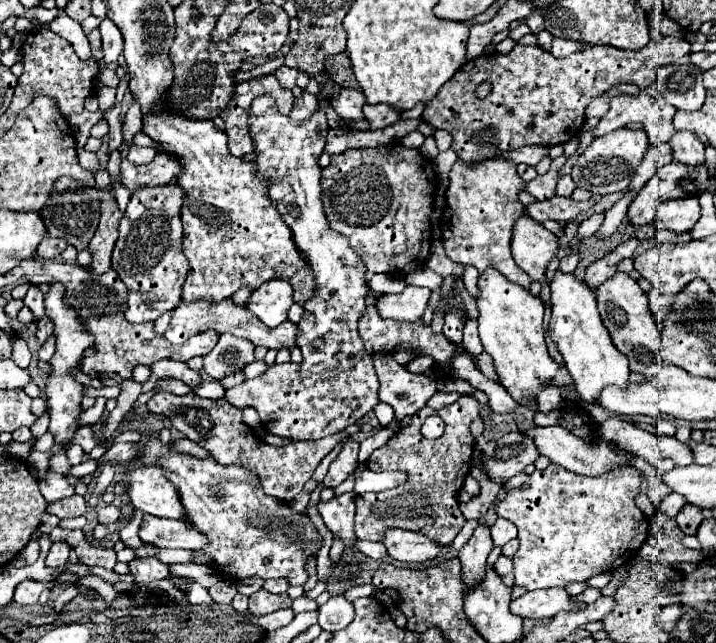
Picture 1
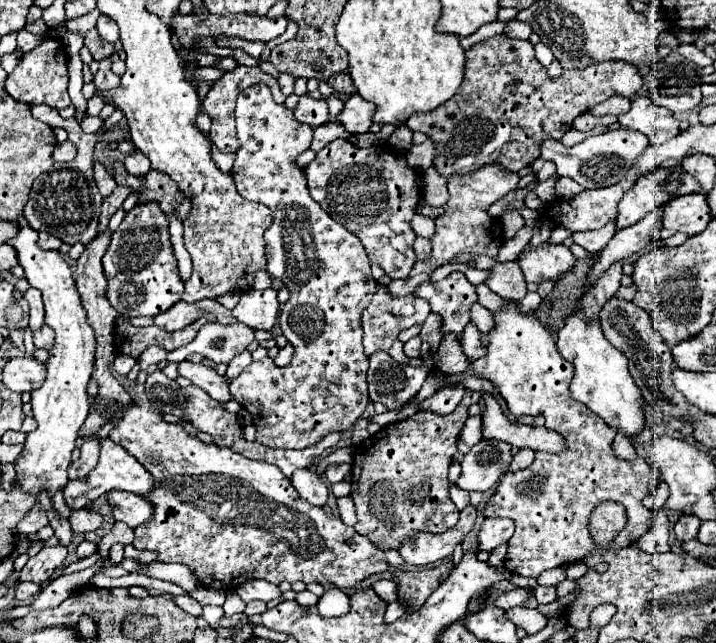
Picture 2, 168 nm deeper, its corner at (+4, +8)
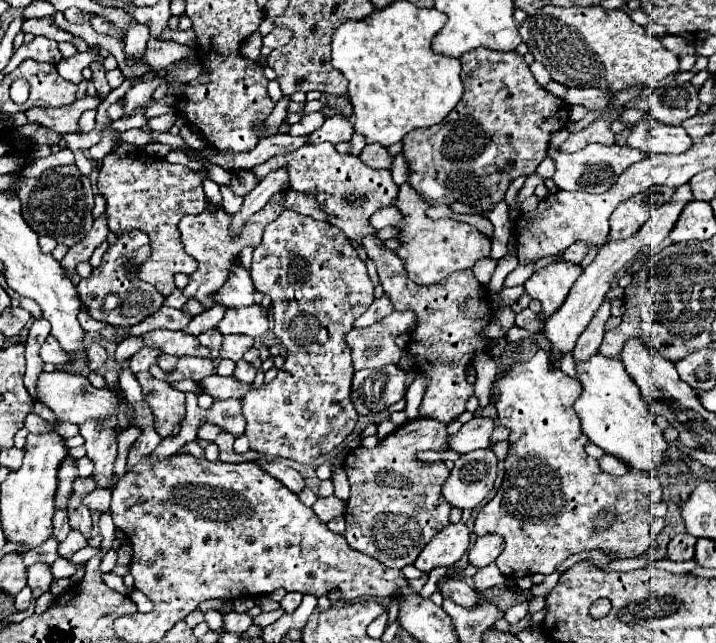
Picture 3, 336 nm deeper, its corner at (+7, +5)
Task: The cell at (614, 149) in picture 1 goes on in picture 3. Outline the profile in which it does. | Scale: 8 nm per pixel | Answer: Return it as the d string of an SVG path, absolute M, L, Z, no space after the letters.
M588 144L586 148L582 148L580 152L574 154L566 154L560 150L548 150L548 154L554 158L556 162L556 172L552 176L552 180L556 182L556 186L560 190L568 190L568 192L588 192L588 194L600 194L606 192L614 180L632 164L640 162L644 158L644 154L636 148L630 146L604 146L604 144Z

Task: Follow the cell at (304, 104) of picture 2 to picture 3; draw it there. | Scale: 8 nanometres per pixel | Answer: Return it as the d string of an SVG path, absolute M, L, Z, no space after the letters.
M312 112L312 114L304 114L300 122L292 124L290 132L292 132L294 136L308 136L308 134L312 134L314 130L318 130L322 124L324 124L324 114L322 114L322 112Z

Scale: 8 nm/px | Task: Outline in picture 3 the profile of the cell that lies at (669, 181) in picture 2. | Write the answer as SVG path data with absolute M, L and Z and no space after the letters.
M636 194L634 198L622 202L610 216L610 240L624 240L638 232L638 228L648 220L648 212L652 210L650 204L646 204L646 194Z

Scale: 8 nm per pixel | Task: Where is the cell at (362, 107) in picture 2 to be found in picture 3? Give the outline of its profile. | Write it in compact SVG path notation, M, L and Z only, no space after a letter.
M338 114L338 116L326 118L326 122L322 124L322 128L318 128L316 132L312 132L308 136L308 144L320 144L320 142L330 142L330 144L350 142L352 134L354 134L352 122Z

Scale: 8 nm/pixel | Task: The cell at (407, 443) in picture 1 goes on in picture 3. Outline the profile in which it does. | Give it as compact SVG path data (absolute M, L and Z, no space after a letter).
M418 418L400 426L376 448L354 448L344 458L344 470L350 482L350 498L344 514L346 542L350 548L376 558L388 568L414 564L420 550L434 534L448 526L450 506L442 496L442 484L448 478L444 462L422 466L414 458L418 450L446 450L446 424Z

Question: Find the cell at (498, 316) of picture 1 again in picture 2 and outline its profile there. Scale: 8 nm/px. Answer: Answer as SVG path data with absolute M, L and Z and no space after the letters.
M507 301L507 305L499 311L493 313L495 327L489 331L489 345L487 345L487 355L483 359L477 359L471 363L469 373L461 375L451 375L451 381L459 381L465 375L483 375L483 379L489 379L495 383L501 391L501 397L507 401L509 409L513 409L513 415L545 415L545 427L555 429L561 433L567 441L567 451L563 455L551 455L551 453L535 453L535 461L513 475L505 475L495 489L495 495L487 501L485 505L485 515L487 517L511 517L515 521L515 535L509 539L509 549L505 557L505 567L511 573L523 575L523 577L539 577L543 571L553 569L553 567L563 567L571 563L579 563L587 559L587 555L597 553L597 545L593 535L589 533L589 517L593 509L603 503L603 501L615 501L621 503L627 511L627 525L623 531L613 539L613 547L629 547L635 543L647 529L651 527L653 521L653 511L649 511L643 505L643 497L649 493L649 481L653 479L651 467L647 465L645 459L637 457L631 461L619 459L613 451L613 437L615 431L603 423L593 411L583 407L577 399L571 399L569 383L573 379L573 367L569 361L565 361L557 347L553 335L543 327L535 311L523 313L519 307L519 301Z

